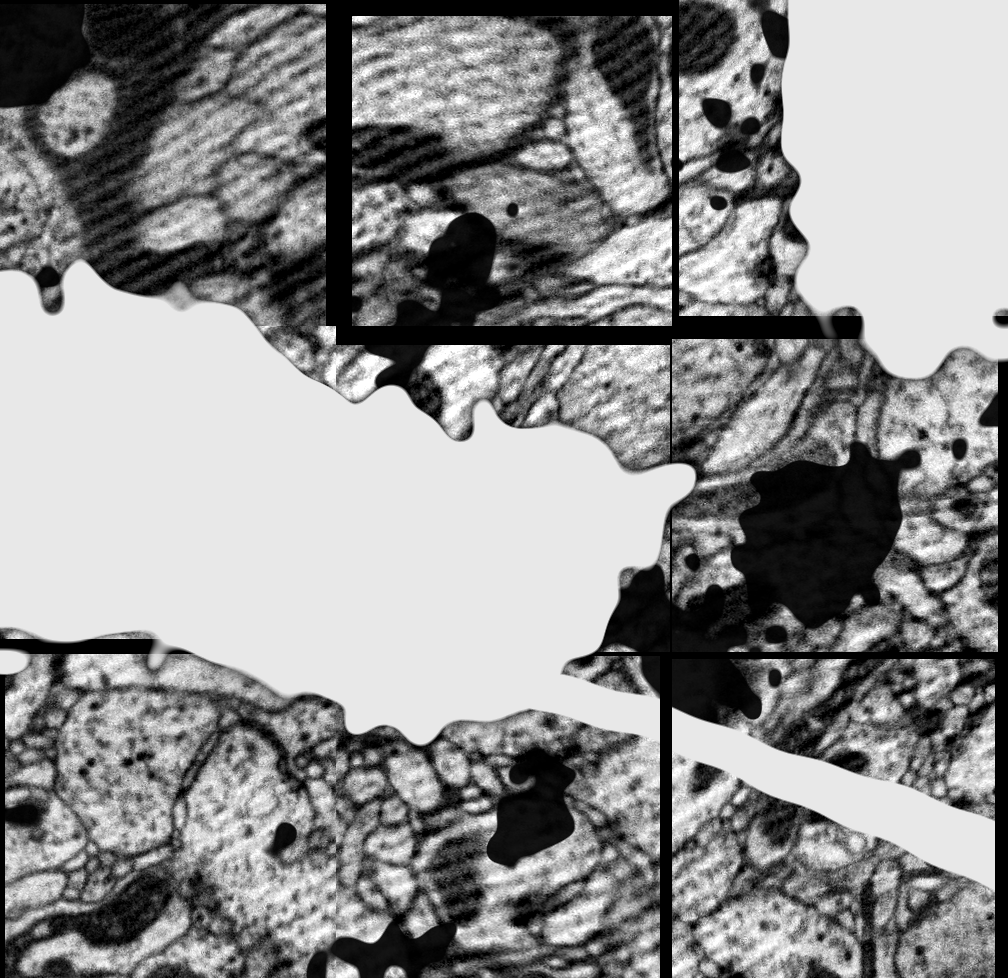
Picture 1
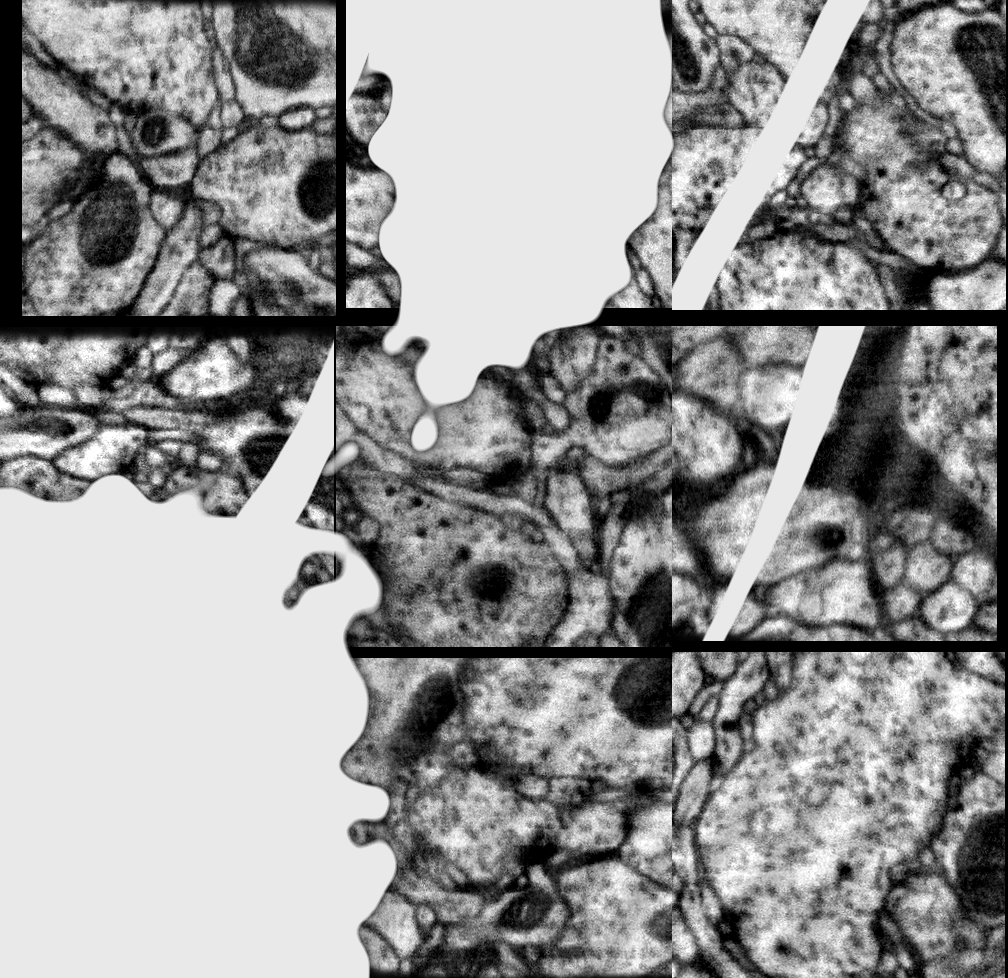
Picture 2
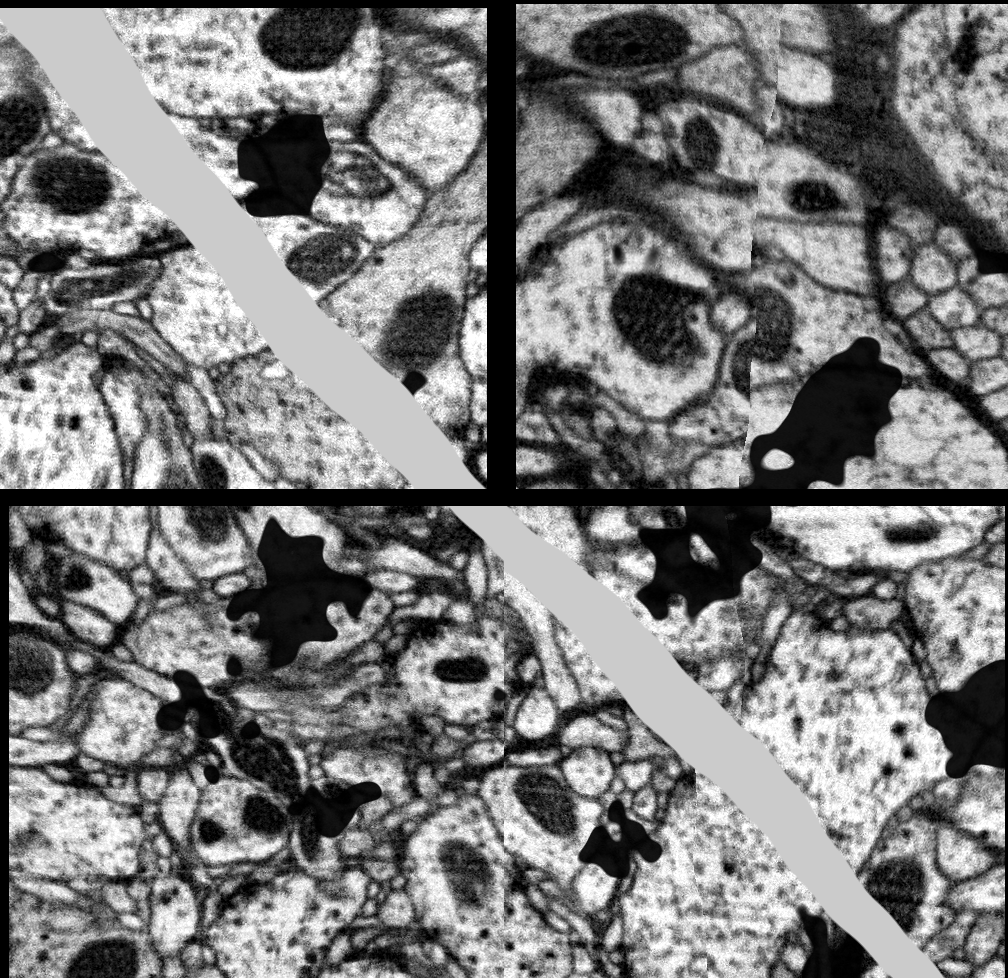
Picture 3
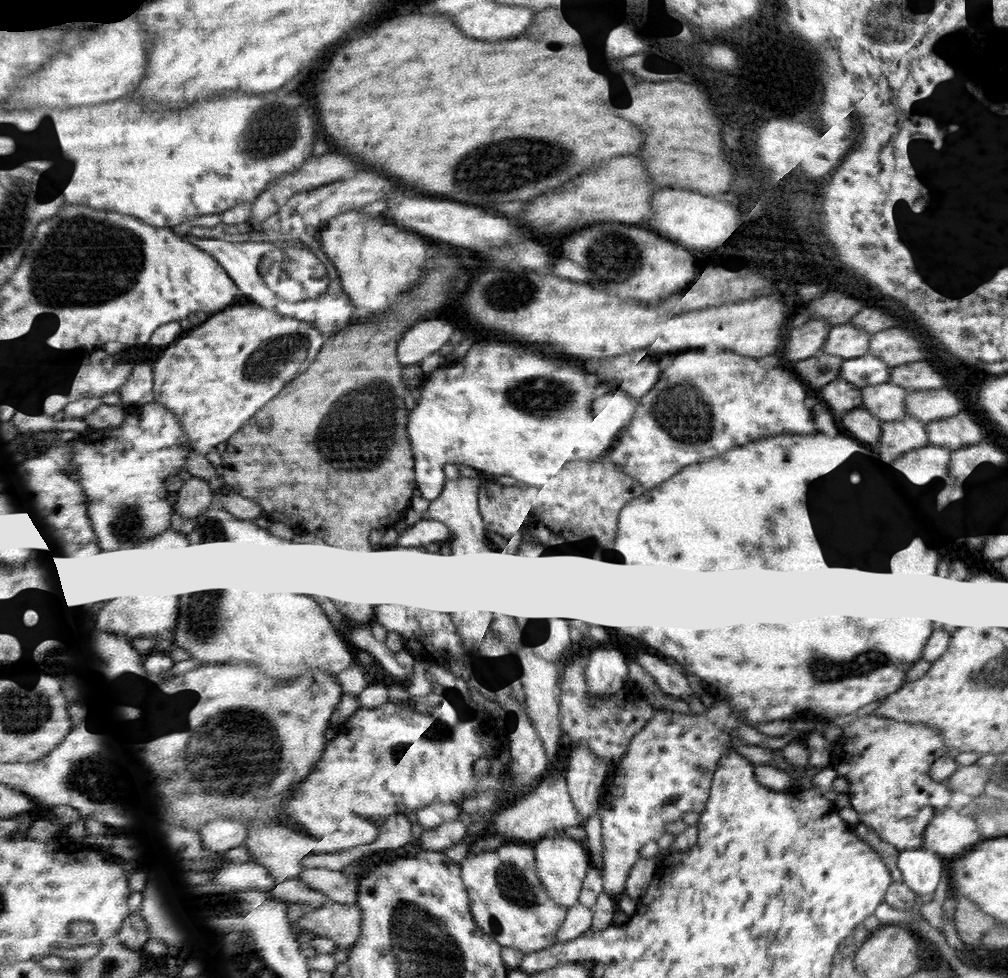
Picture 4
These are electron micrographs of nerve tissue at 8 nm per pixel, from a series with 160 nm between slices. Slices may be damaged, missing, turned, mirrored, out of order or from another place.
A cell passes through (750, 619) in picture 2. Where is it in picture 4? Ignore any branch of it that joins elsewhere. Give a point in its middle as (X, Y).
(636, 378)

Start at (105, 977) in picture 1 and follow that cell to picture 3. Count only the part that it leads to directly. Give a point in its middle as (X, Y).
(958, 859)

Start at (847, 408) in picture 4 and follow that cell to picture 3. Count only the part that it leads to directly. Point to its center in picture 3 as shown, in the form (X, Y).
(924, 333)

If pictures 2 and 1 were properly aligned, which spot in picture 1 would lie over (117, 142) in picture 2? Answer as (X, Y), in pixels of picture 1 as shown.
(991, 513)

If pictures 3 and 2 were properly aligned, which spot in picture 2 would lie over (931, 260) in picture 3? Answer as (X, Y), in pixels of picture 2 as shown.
(908, 571)

